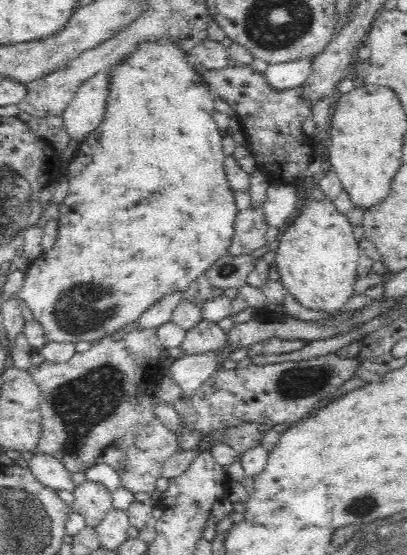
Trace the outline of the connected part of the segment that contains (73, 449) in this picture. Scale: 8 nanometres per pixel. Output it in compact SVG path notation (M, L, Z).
M135 323L124 328L124 330L118 330L112 335L107 335L104 339L99 340L99 344L96 346L92 345L86 352L78 353L72 356L68 362L62 364L53 364L49 360L45 360L42 364L34 364L27 371L34 380L34 383L38 385L38 389L42 394L42 436L39 438L39 443L34 447L33 452L35 454L49 454L53 456L58 462L61 462L71 475L76 473L86 473L89 468L96 466L96 464L108 464L111 466L118 476L120 477L120 487L124 488L132 493L145 492L154 493L156 491L156 481L162 477L162 470L165 460L170 455L174 454L178 450L178 435L179 432L171 431L165 428L158 418L154 417L153 401L149 395L152 386L157 382L158 377L163 373L162 363L159 360L159 354L162 352L164 347L157 336L157 327L146 328L146 330L140 330L137 328Z

